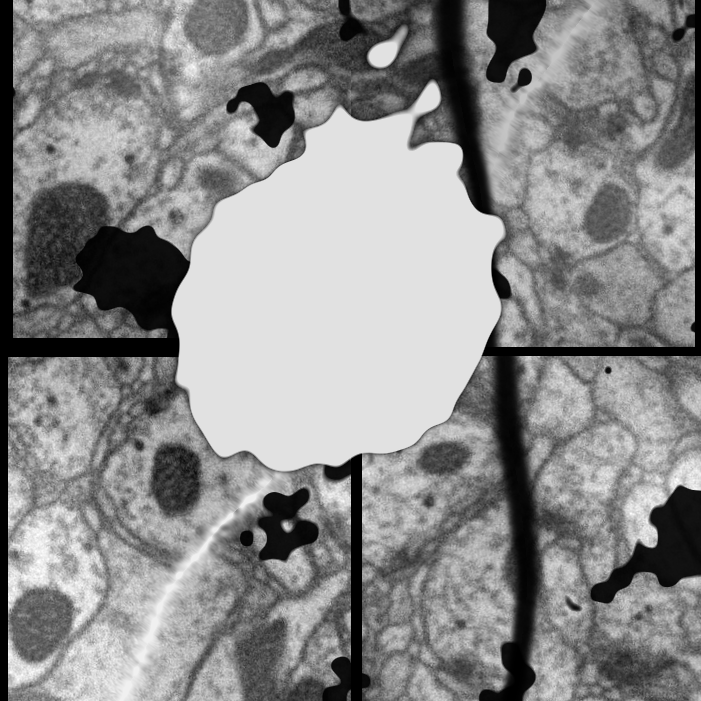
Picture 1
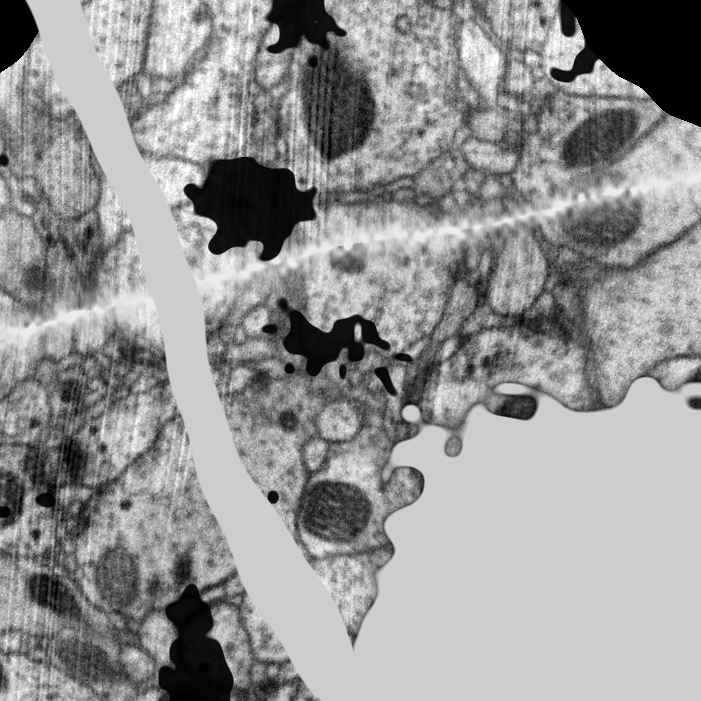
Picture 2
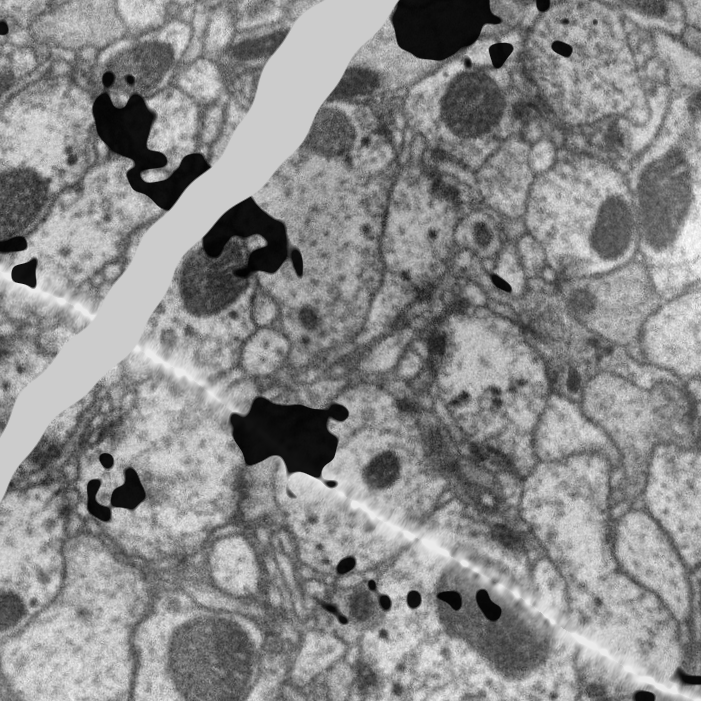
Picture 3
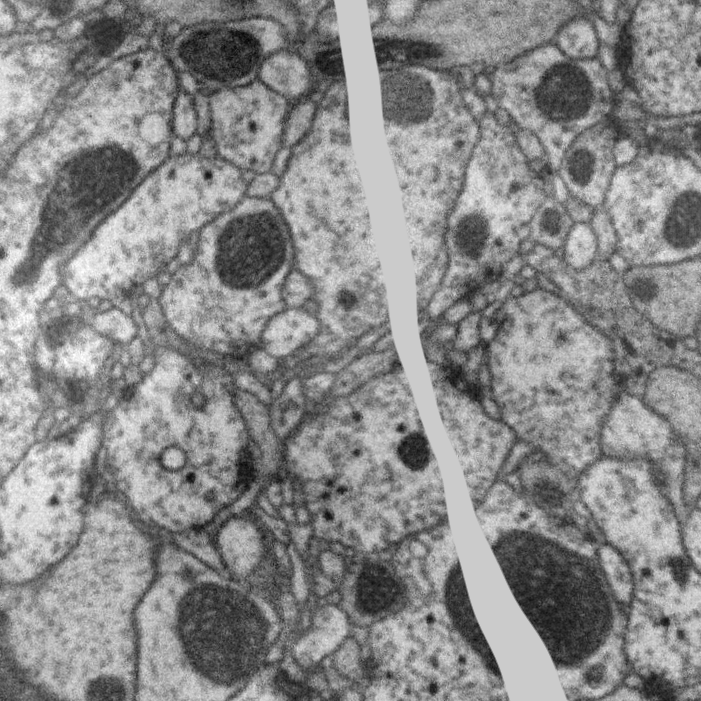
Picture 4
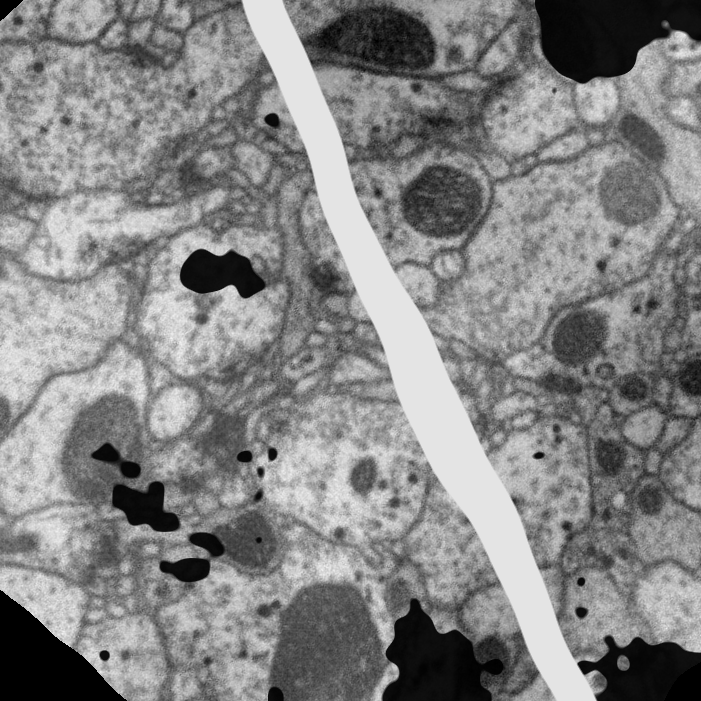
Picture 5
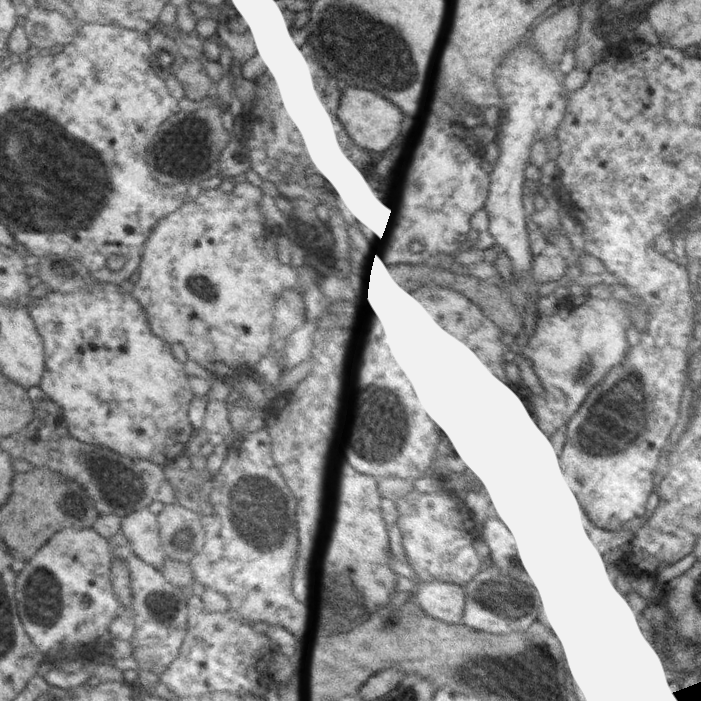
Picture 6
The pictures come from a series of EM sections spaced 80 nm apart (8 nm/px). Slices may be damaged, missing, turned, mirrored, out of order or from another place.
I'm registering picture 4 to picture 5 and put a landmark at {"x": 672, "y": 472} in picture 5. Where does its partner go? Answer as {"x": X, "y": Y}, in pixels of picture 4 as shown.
{"x": 634, "y": 252}

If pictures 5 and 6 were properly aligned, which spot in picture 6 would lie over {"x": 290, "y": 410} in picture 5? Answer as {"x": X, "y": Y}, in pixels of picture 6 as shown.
{"x": 299, "y": 244}

